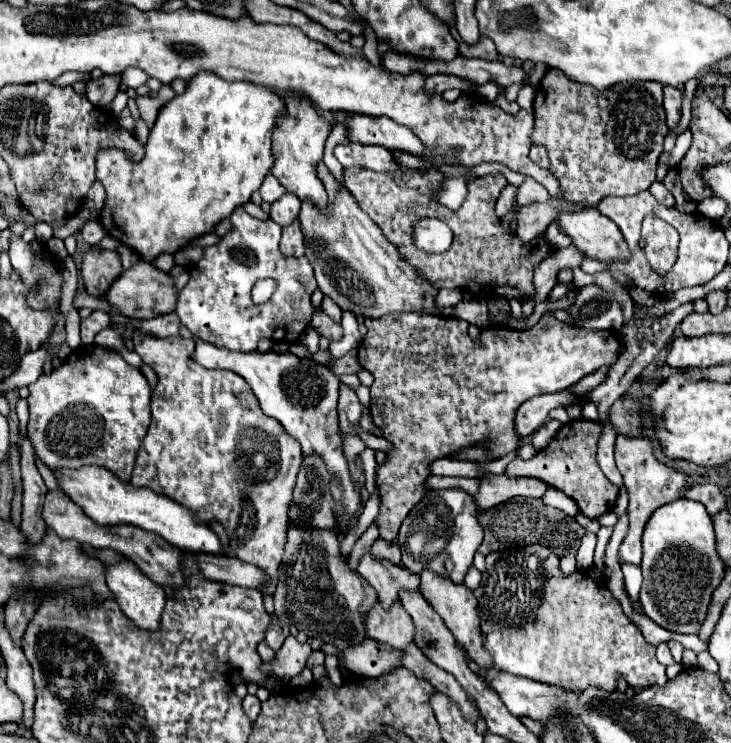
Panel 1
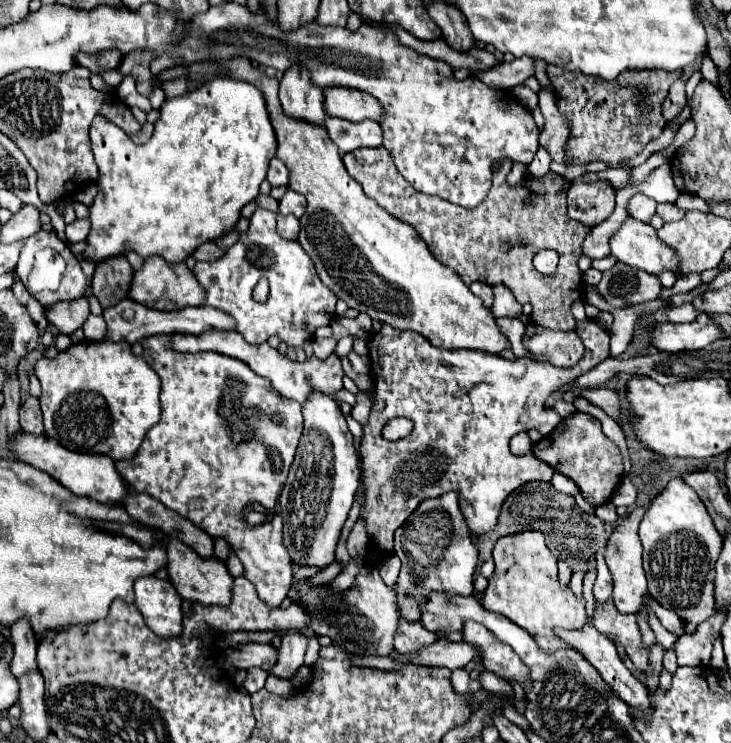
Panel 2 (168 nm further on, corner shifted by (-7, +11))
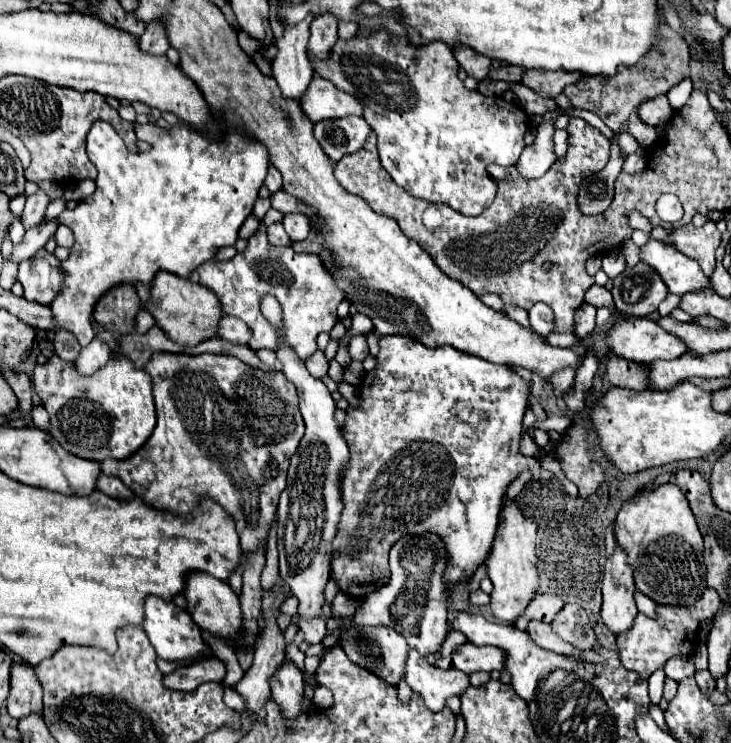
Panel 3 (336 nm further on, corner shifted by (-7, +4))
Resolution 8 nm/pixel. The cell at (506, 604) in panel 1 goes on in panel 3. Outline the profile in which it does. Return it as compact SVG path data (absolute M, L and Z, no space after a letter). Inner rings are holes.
M507 502L503 506L505 522L499 526L499 534L493 542L491 556L487 560L487 570L489 578L493 582L493 592L491 592L491 612L497 620L515 624L531 600L537 596L539 590L539 572L537 572L537 550L535 550L535 540L537 540L537 526L523 518L523 514L517 510L515 502ZM511 512L511 520L509 520Z

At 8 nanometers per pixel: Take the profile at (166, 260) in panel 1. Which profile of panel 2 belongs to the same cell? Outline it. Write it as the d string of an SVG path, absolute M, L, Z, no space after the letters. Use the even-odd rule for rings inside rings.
M207 242L200 245L192 254L197 261L214 261L223 256L225 250L213 243Z

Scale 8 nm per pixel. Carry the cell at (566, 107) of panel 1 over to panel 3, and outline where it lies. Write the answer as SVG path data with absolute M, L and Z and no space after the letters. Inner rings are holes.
M663 20L663 44L659 44L659 48L655 48L655 52L651 52L651 56L647 56L647 60L643 60L643 64L635 64L635 68L619 68L619 72L615 76L583 76L579 82L569 84L563 90L563 94L569 98L573 108L591 110L591 112L599 114L599 118L613 132L629 132L631 136L635 136L639 146L647 150L655 144L657 134L655 134L653 126L645 124L639 118L639 114L637 114L639 104L645 100L651 100L655 96L667 94L675 84L685 80L689 76L689 64L691 64L689 46Z

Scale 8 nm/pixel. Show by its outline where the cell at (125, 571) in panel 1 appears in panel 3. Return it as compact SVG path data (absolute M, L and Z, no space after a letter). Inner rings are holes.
M159 596L145 598L145 620L143 628L155 648L157 656L163 660L193 660L197 654L207 652L207 646L201 638L201 628L191 620L191 616L173 602L167 602Z

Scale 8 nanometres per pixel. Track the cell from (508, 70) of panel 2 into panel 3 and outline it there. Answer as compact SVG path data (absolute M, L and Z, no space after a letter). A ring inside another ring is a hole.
M535 68L535 70L525 70L525 74L521 76L521 84L535 90L543 98L553 98L567 84L573 84L579 78L581 76L575 76L575 72L549 72L543 68Z

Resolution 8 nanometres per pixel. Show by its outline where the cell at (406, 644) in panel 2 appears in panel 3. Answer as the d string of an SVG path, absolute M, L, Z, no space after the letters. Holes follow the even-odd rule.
M411 648L407 656L405 682L423 696L427 708L433 708L433 712L443 710L447 698L461 696L469 688L467 674L455 669L439 670L415 648Z

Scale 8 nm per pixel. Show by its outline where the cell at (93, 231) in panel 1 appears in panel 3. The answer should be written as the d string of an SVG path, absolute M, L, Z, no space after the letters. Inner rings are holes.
M59 226L55 232L55 238L57 238L57 246L71 248L75 244L75 236L73 236L71 228L67 228L67 226Z

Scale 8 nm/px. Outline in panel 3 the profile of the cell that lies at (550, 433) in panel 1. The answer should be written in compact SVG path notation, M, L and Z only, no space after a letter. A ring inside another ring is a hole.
M383 336L379 340L381 350L377 354L377 366L375 370L367 372L363 376L363 382L359 386L359 396L361 396L361 406L359 408L349 408L347 410L347 420L343 424L343 436L349 444L351 452L351 462L343 478L343 514L341 522L337 528L337 536L333 540L333 562L331 562L331 578L337 580L341 592L353 596L353 598L363 598L375 588L387 584L389 580L389 550L391 546L399 540L403 534L423 534L423 532L437 532L443 536L447 550L449 550L449 568L447 568L447 580L451 580L451 586L457 584L459 580L469 578L479 564L485 562L487 554L491 552L491 544L495 540L497 524L499 524L499 512L503 508L503 498L509 488L509 484L525 470L533 474L535 480L541 478L541 464L537 460L525 458L519 454L519 436L523 432L523 416L529 406L529 390L531 384L525 382L513 368L509 366L499 366L493 362L487 362L483 358L459 352L451 346L439 346L439 348L427 348L421 342L407 338L407 336Z

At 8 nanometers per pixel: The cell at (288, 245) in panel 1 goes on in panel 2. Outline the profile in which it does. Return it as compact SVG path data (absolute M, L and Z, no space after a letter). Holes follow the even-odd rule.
M277 215L277 233L283 239L297 239L299 235L299 221L291 215Z

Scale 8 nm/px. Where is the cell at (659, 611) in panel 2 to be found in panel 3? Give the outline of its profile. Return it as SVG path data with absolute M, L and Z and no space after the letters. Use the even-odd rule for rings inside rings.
M639 590L635 592L635 602L637 602L637 608L639 608L639 612L641 612L641 614L645 614L645 616L649 616L649 618L657 616L657 612L655 612L657 604L655 604L655 602L653 602L649 596L641 594Z

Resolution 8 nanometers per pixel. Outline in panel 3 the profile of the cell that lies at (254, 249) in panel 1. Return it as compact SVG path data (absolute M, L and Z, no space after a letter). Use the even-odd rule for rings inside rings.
M263 222L259 226L259 230L249 238L247 248L243 252L239 252L233 260L227 260L227 262L207 260L197 268L197 272L199 272L199 284L217 294L217 298L221 302L221 308L223 308L223 314L241 318L251 328L251 340L249 340L251 350L261 350L261 348L277 350L281 344L287 344L305 362L317 350L317 336L321 332L331 332L331 328L339 320L337 318L337 306L343 300L343 294L339 292L339 288L335 288L335 282L331 280L331 274L323 268L319 256L297 254L297 252L293 252L293 248L273 246L267 240L267 226ZM267 294L275 296L279 300L281 308L283 308L283 326L281 328L275 328L261 314L261 298L267 296Z

